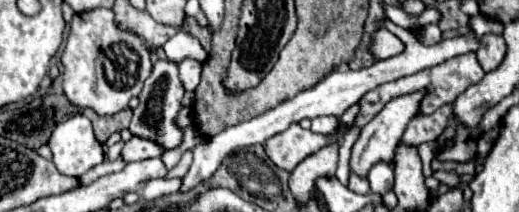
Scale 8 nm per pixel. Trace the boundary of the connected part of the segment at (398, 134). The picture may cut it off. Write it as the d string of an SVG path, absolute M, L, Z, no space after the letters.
M414 91L408 95L400 95L394 97L392 101L388 101L384 105L384 109L368 123L362 127L362 133L358 137L358 141L352 147L352 157L350 157L350 169L354 173L358 173L360 177L366 177L370 171L370 165L374 165L374 161L392 161L394 157L394 149L398 145L398 141L402 139L402 133L408 125L408 121L418 113L420 109L420 101L426 97L428 91Z

